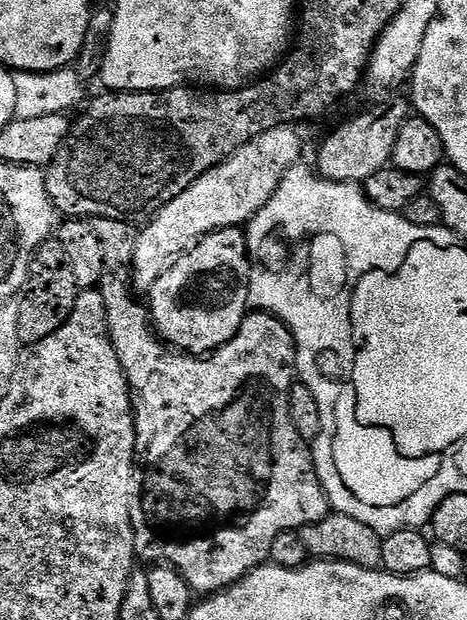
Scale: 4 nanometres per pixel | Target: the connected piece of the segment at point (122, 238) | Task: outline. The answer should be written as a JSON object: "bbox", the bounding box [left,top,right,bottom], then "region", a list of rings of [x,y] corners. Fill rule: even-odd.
{"bbox":[90,217,329,594],"region":[[[96,217],[92,220],[90,228],[100,245],[101,267],[104,271],[101,277],[101,292],[107,311],[107,337],[111,341],[113,351],[119,356],[127,387],[131,390],[131,414],[135,417],[135,464],[133,466],[135,494],[131,502],[131,530],[135,533],[136,558],[140,562],[148,561],[148,566],[151,567],[167,565],[171,569],[176,569],[191,588],[192,594],[221,593],[230,585],[236,585],[245,574],[252,573],[254,569],[258,569],[270,558],[273,539],[277,539],[277,535],[296,532],[304,529],[306,525],[312,525],[329,516],[327,496],[324,495],[319,477],[315,474],[315,459],[312,450],[308,442],[304,441],[301,435],[297,435],[297,431],[285,416],[285,395],[290,394],[293,388],[295,337],[288,332],[287,326],[278,321],[271,313],[251,311],[243,318],[237,335],[233,335],[229,343],[220,345],[214,353],[202,357],[176,355],[162,341],[156,339],[149,326],[148,310],[144,306],[142,309],[134,301],[136,298],[129,292],[125,267],[130,266],[131,256],[135,250],[136,226],[125,221]]]}

